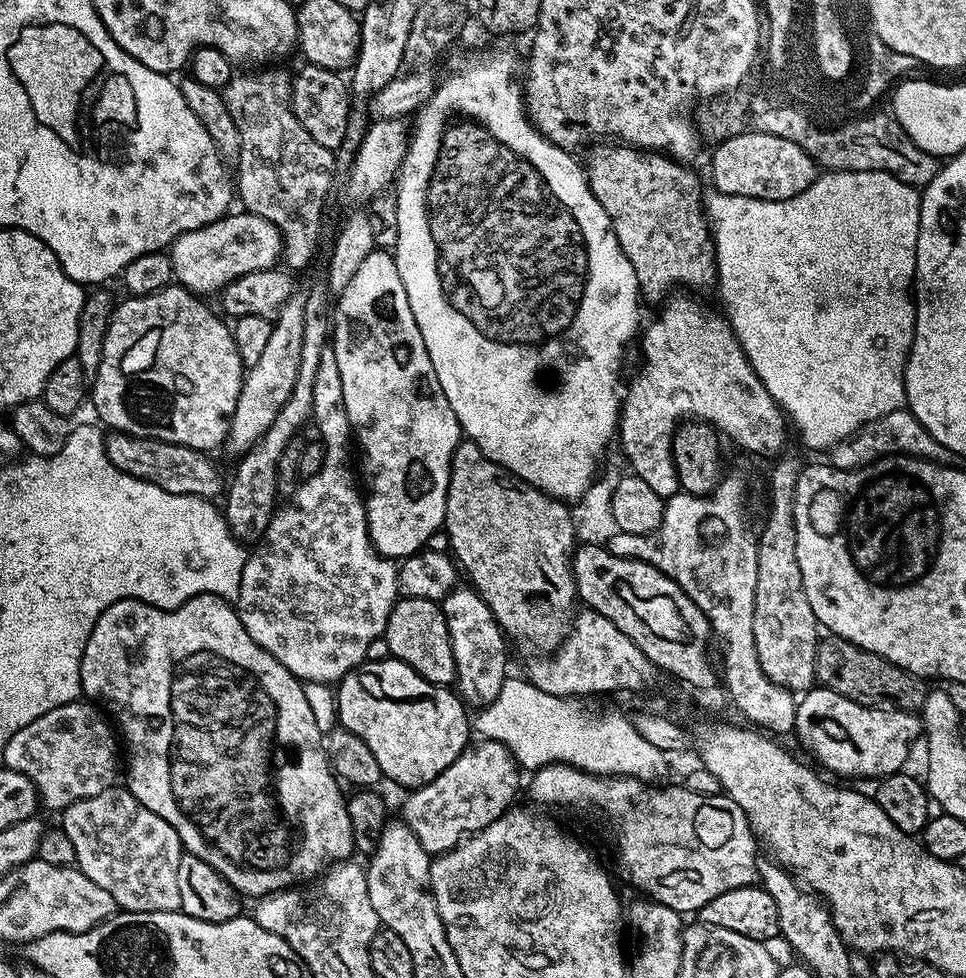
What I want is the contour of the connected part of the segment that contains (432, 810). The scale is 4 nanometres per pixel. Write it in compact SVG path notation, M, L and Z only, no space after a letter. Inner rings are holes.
M481 739L476 743L465 748L434 782L415 789L404 804L402 819L414 830L418 842L422 842L429 854L449 852L469 836L490 826L490 822L513 807L515 800L512 799L519 788L521 791L522 772L511 750L497 740Z

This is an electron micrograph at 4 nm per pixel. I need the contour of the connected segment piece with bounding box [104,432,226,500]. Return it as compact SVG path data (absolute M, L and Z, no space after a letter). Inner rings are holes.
M112 432L104 441L104 449L110 462L118 470L138 478L143 484L153 484L170 494L201 496L203 500L212 500L219 492L221 495L226 484L226 480L220 477L219 470L212 465L213 457L193 448Z

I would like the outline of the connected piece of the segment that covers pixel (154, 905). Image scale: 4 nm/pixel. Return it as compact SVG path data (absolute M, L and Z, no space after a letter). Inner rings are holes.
M113 786L63 809L62 827L74 845L75 867L107 890L117 909L126 912L179 912L178 862L182 845L174 826L146 810L124 786Z

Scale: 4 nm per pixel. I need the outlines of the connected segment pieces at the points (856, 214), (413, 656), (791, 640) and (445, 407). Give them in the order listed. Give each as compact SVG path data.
M829 171L829 172L828 172L828 173L827 173L827 175L825 175L825 176L828 176L828 177L826 177L826 178L825 178L825 180L824 180L824 177L823 177L823 178L818 178L818 179L817 179L817 180L815 180L815 181L814 181L814 183L812 183L812 185L810 185L810 187L808 187L808 188L807 188L807 190L806 190L806 191L805 191L805 192L803 192L803 193L802 193L802 195L801 195L801 196L795 196L795 197L794 197L794 198L786 198L786 199L785 199L785 200L784 200L784 201L783 201L783 202L761 202L761 200L759 200L759 199L758 199L758 198L742 198L742 197L741 197L741 196L722 196L722 195L719 195L719 194L716 194L716 195L713 195L713 197L714 197L714 198L713 198L713 200L712 200L712 197L711 197L711 200L710 200L710 232L711 232L711 235L712 235L712 236L713 236L713 237L716 237L716 238L718 238L718 261L717 261L717 264L716 264L716 279L717 279L717 281L718 281L718 289L719 289L719 288L720 288L720 296L721 296L721 298L722 298L722 299L724 299L724 304L725 304L725 306L726 306L726 307L728 307L728 312L727 312L727 311L726 311L726 319L727 319L727 321L728 321L728 323L729 323L729 324L731 324L731 325L733 325L733 326L734 326L734 331L735 331L735 334L736 334L736 337L737 337L737 338L738 338L738 342L739 342L739 343L740 343L740 345L742 345L742 346L743 346L743 348L744 348L744 353L745 353L745 354L746 354L746 358L747 358L747 359L748 359L748 361L749 361L749 362L750 362L750 366L751 366L751 367L752 367L752 369L753 369L753 370L754 370L754 374L758 374L758 378L759 378L759 379L760 379L760 381L761 381L761 382L762 382L762 386L766 386L766 387L767 387L767 388L768 388L768 393L769 393L769 394L770 394L770 398L774 398L774 402L775 402L775 403L776 403L776 405L778 405L778 407L779 407L779 408L780 408L780 411L781 411L781 412L783 412L783 413L784 413L784 415L785 415L785 417L787 417L787 419L788 419L788 420L789 420L789 421L790 421L790 424L791 424L791 427L792 427L792 428L793 428L793 429L794 429L794 432L795 432L795 428L794 428L794 427L796 427L796 432L797 432L797 434L798 434L798 435L800 435L800 440L801 440L801 442L802 442L802 443L804 443L804 444L809 444L809 446L810 446L810 447L812 447L812 448L825 448L825 450L828 450L828 449L830 449L830 450L831 450L831 449L833 449L833 448L835 448L835 447L836 447L836 445L837 445L837 444L841 444L841 443L842 443L842 441L843 441L843 440L847 440L847 439L848 439L848 437L850 437L850 436L854 436L854 435L856 435L856 433L857 433L857 431L858 431L858 430L859 430L859 429L861 429L861 428L863 428L863 427L864 427L864 425L866 425L866 424L868 424L868 423L869 423L869 422L870 422L870 421L871 421L871 420L876 420L876 419L877 419L877 418L878 418L878 417L880 417L880 414L881 414L881 412L893 412L893 411L894 411L894 410L895 410L895 409L896 409L896 407L898 407L898 406L900 406L900 405L903 405L903 404L904 404L904 403L905 403L905 398L904 398L904 367L905 367L905 366L907 366L907 365L908 365L908 356L907 356L907 352L908 352L908 351L909 351L909 350L911 350L911 349L912 349L912 329L913 329L913 327L914 327L914 315L915 315L915 312L916 312L916 301L915 301L915 299L914 299L914 245L915 245L915 244L916 244L916 243L917 243L917 242L918 242L918 230L919 230L919 229L920 229L920 198L921 198L921 193L920 193L920 192L919 192L919 191L917 191L917 189L916 189L916 188L915 188L915 187L913 187L913 185L911 185L911 184L907 184L907 183L906 183L906 182L902 182L902 181L901 181L901 180L895 180L895 179L894 179L894 178L893 178L893 177L892 177L892 175L891 175L891 174L889 174L889 173L888 173L888 172L833 172L833 171Z
M422 597L397 599L383 636L388 643L389 653L413 668L422 678L426 678L426 682L441 686L455 685L454 650L450 646L450 634L446 630L443 607L437 601Z
M784 454L775 461L776 464L772 468L772 473L768 476L768 496L772 499L772 505L768 508L768 521L764 524L764 529L759 529L758 539L756 542L756 553L758 554L758 586L754 590L754 650L758 650L758 666L762 666L762 674L766 674L766 678L770 678L770 682L774 682L778 686L782 686L786 691L793 694L803 694L817 683L816 667L814 666L814 658L816 657L816 645L818 643L818 625L816 623L816 612L810 610L810 598L806 598L806 590L802 586L802 570L798 570L798 534L796 533L796 523L794 522L794 514L792 513L792 499L794 498L794 490L798 486L798 478L800 477L800 469L802 461L796 456L788 456Z
M373 250L348 282L346 288L337 295L332 314L332 337L330 346L334 350L338 363L338 371L342 373L342 402L346 406L346 414L350 418L350 426L355 443L360 443L364 451L364 472L368 475L368 492L366 488L366 518L368 519L368 537L376 547L378 555L385 558L405 558L412 556L424 548L426 538L430 534L441 531L446 514L446 494L450 482L450 466L452 455L462 439L460 424L456 420L454 410L450 410L450 402L446 402L446 394L438 382L438 374L434 374L434 362L430 362L430 354L426 350L426 342L422 342L422 330L418 330L418 322L414 322L414 314L410 314L410 302L406 298L406 290L402 286L402 278L398 274L396 257L388 250Z

